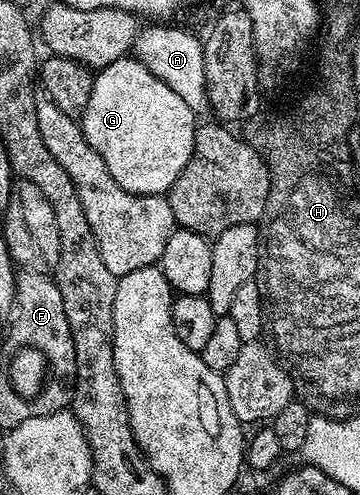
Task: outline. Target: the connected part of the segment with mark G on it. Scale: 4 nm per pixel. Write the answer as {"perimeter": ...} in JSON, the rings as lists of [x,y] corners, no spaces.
{"perimeter":[[[123,56],[117,62],[95,72],[93,94],[89,96],[89,106],[85,106],[81,117],[83,133],[93,150],[101,154],[109,174],[117,181],[117,186],[142,196],[162,196],[167,194],[177,181],[181,170],[185,169],[194,150],[194,134],[197,117],[184,100],[174,90],[169,90],[157,74],[150,72],[138,58]]]}

